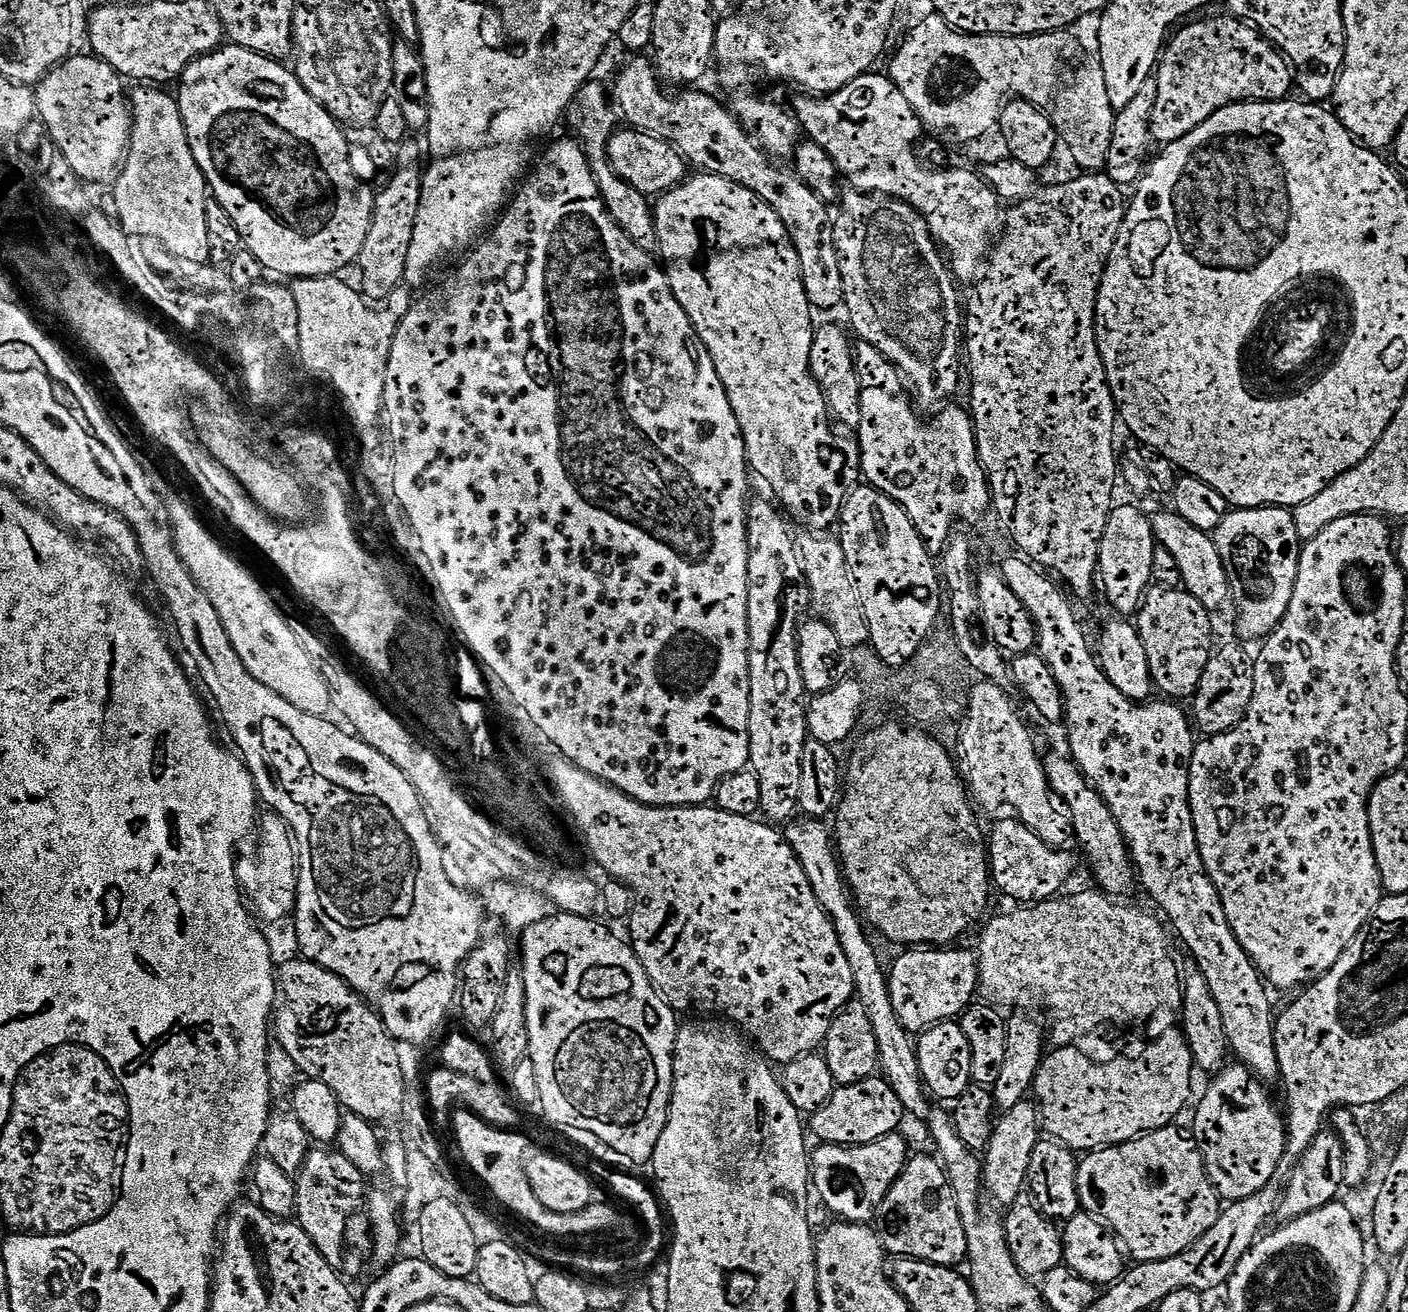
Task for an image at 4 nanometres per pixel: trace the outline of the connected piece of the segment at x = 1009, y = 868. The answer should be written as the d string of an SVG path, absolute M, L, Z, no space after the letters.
M1011 823L998 825L996 833L990 836L990 875L995 887L999 891L1001 888L1010 899L1020 900L1016 902L1052 900L1061 891L1059 888L1071 878L1076 868L1075 858L1071 856L1071 851L1057 850L1042 842L1042 838L1025 824Z

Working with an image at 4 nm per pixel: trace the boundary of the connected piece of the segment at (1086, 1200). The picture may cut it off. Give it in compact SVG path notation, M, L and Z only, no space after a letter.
M1176 1127L1159 1128L1112 1148L1097 1148L1087 1153L1078 1164L1081 1205L1098 1213L1099 1219L1116 1233L1127 1255L1136 1262L1174 1258L1174 1254L1182 1254L1194 1242L1201 1240L1220 1218L1222 1203L1208 1177L1204 1156L1196 1145L1197 1137Z

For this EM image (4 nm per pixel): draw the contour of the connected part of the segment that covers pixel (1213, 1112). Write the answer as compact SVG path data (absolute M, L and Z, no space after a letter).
M1236 1062L1224 1068L1214 1080L1196 1108L1199 1135L1204 1135L1212 1143L1216 1164L1228 1179L1233 1197L1252 1196L1273 1183L1275 1176L1272 1175L1284 1160L1284 1147L1288 1144L1284 1137L1284 1120L1272 1105L1267 1090L1263 1088L1265 1085L1251 1068Z

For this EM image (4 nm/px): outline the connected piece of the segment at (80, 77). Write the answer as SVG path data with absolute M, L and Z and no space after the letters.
M76 54L64 60L35 85L36 111L39 119L43 120L45 127L48 128L53 142L66 156L66 161L73 168L74 174L89 184L108 184L115 181L121 171L130 147L132 138L130 96L127 91L124 93L125 81L119 72L111 68L105 60L92 54L87 55L77 56Z

